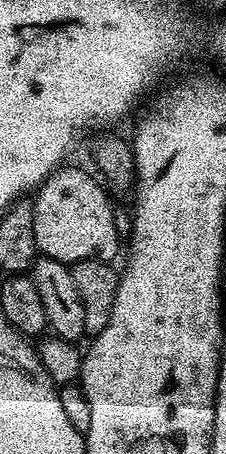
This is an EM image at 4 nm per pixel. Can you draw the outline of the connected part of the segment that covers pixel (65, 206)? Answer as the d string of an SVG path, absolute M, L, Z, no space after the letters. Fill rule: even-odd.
M68 168L57 169L35 190L32 210L37 250L69 267L91 257L111 262L122 245L122 239L115 230L114 201L108 198L109 190L86 170Z

